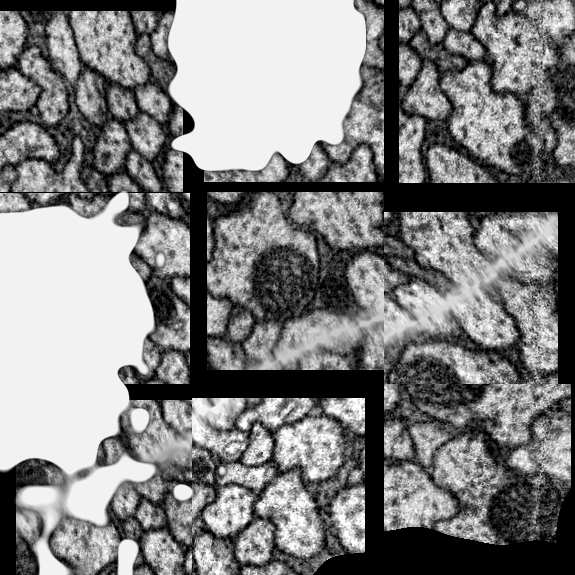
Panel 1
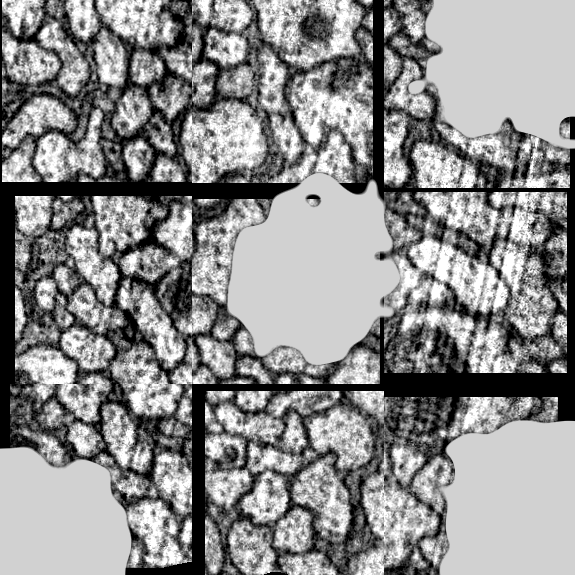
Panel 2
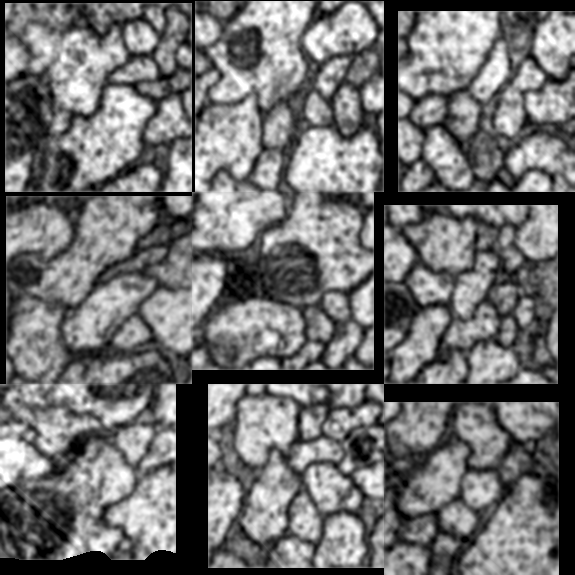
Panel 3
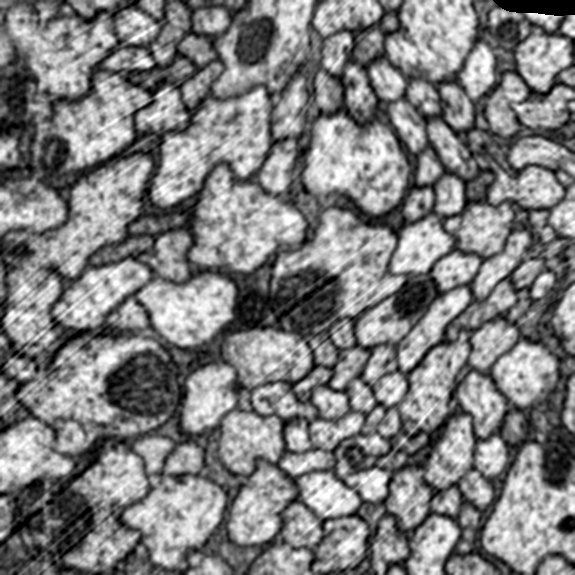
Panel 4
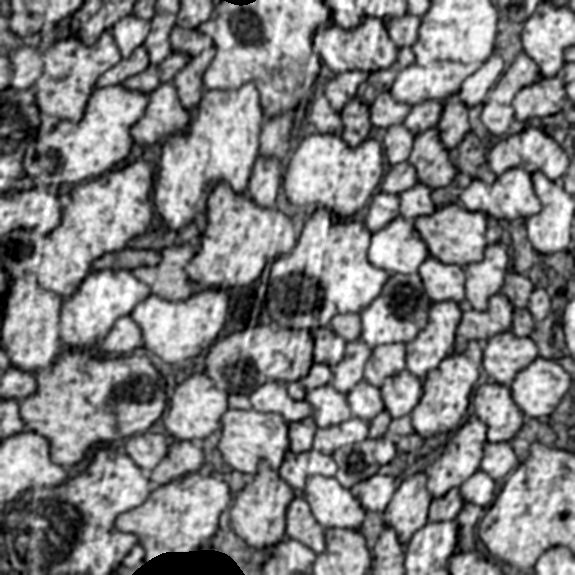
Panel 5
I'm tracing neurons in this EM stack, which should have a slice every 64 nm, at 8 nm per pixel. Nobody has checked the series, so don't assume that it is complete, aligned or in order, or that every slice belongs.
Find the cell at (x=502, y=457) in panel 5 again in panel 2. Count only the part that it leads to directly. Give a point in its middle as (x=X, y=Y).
(x=85, y=440)

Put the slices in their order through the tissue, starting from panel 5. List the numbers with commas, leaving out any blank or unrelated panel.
5, 3, 4, 1, 2

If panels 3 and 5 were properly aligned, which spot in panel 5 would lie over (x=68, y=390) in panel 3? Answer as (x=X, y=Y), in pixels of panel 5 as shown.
(x=85, y=396)

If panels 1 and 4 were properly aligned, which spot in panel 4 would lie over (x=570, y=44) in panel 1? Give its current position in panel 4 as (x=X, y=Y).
(x=13, y=42)

